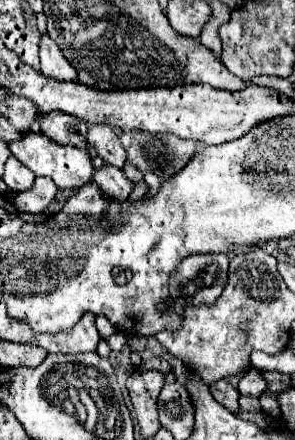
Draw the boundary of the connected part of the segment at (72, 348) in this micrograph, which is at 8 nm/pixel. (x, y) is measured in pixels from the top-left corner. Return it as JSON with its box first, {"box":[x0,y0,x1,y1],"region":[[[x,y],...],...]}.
{"box":[34,312,100,354],"region":[[[86,312],[80,322],[64,334],[38,334],[34,338],[36,346],[42,346],[48,352],[62,352],[62,354],[80,354],[80,352],[90,352],[96,350],[100,334],[94,326],[94,314]]]}

